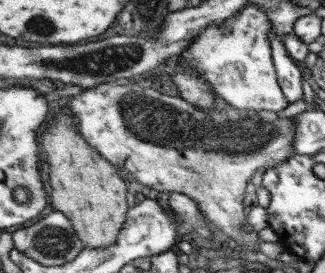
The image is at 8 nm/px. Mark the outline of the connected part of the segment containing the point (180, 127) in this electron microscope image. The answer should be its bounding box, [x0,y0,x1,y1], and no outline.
[68,80,294,249]

